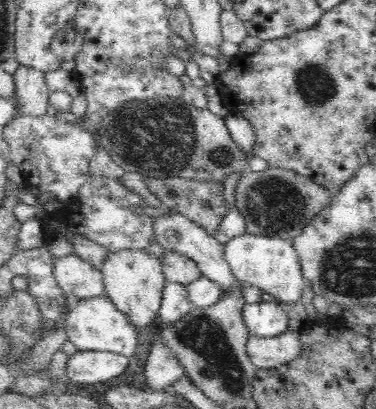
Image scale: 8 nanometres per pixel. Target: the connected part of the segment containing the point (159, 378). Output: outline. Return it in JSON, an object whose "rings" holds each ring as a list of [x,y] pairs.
{"rings":[[[154,344],[144,366],[144,378],[148,388],[152,388],[154,392],[170,390],[182,376],[184,376],[182,364],[174,360],[174,356],[164,346]]]}

